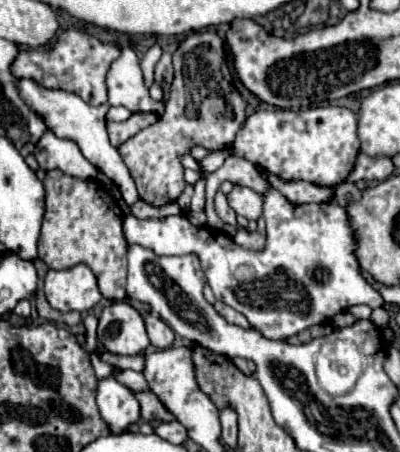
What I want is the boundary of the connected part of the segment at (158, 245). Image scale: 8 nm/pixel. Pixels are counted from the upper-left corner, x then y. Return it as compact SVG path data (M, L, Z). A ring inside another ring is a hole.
M274 188L262 198L266 220L266 244L262 250L240 248L222 230L198 228L184 214L146 220L130 214L124 218L124 236L128 244L140 244L158 256L196 252L216 300L244 314L250 328L272 340L288 340L314 324L328 322L350 306L368 304L378 308L384 304L382 296L358 274L354 232L342 206L330 202L292 204Z

